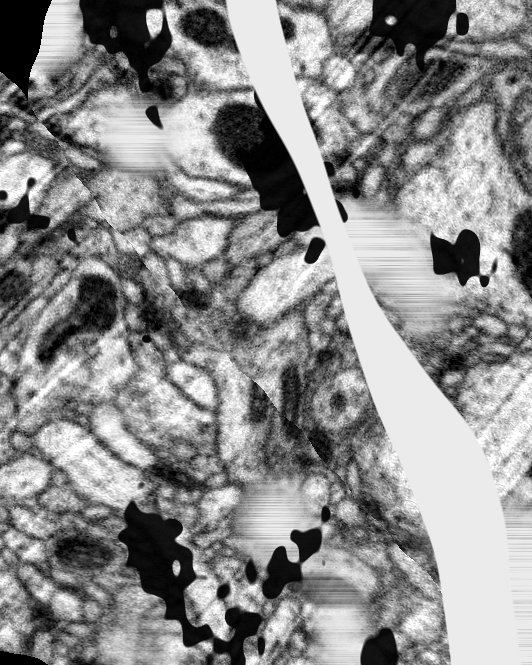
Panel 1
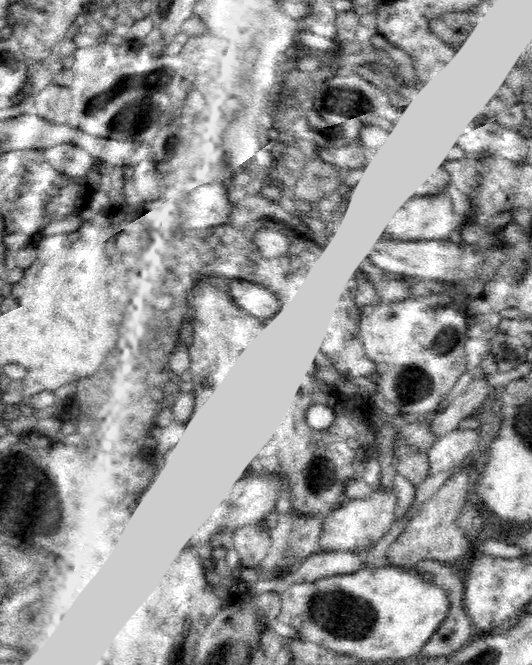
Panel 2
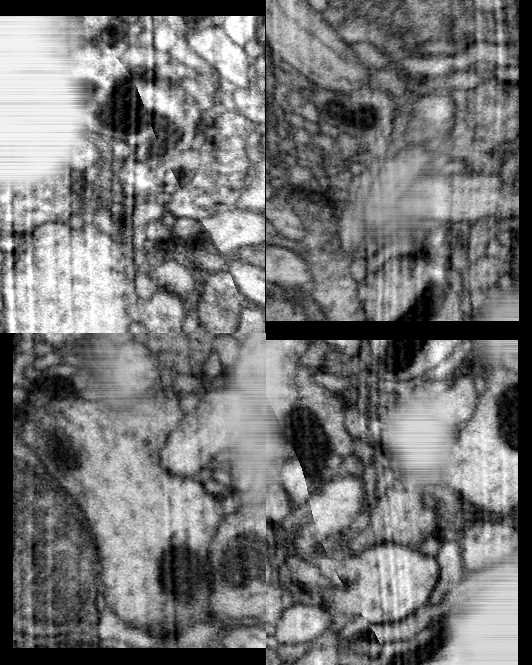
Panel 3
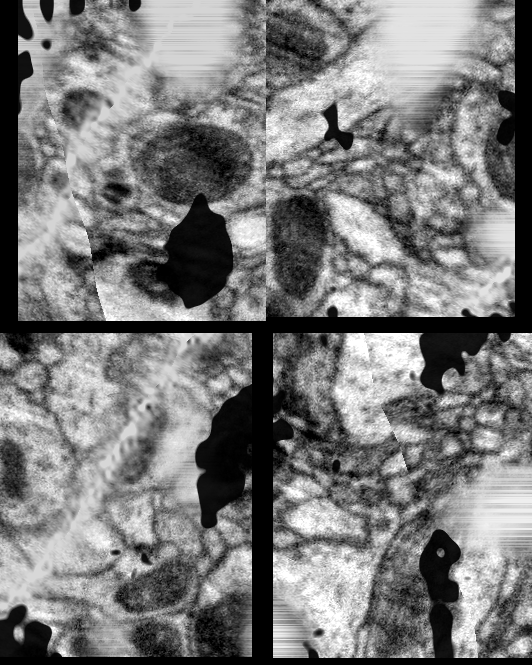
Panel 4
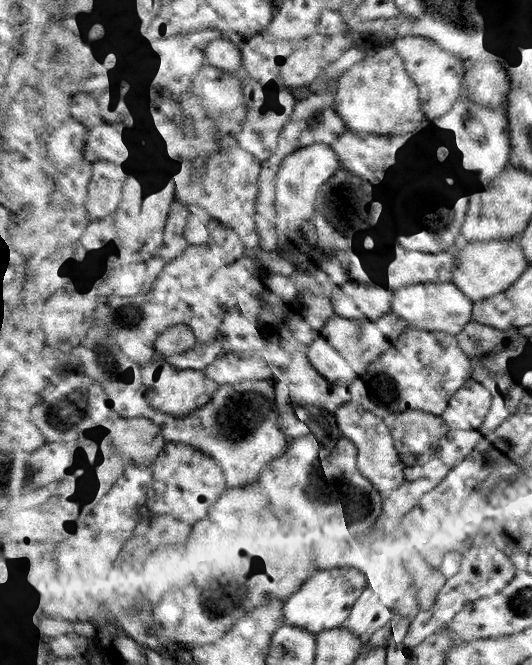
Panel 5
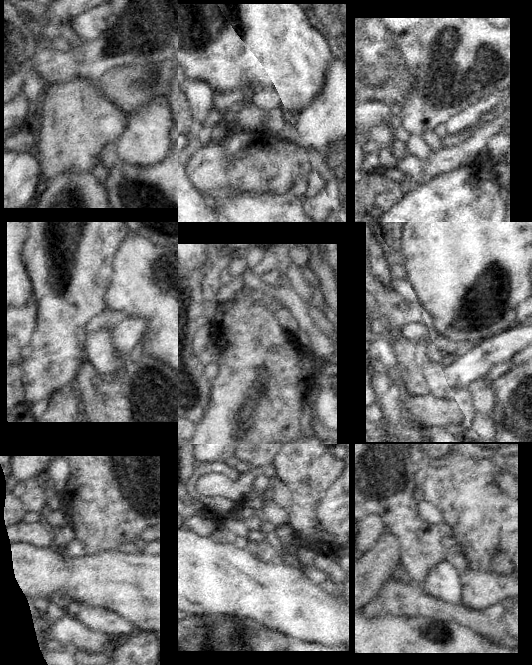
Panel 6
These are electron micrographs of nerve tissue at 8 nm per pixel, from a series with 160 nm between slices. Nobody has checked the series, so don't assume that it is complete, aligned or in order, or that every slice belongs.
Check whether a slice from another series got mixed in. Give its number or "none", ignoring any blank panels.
5

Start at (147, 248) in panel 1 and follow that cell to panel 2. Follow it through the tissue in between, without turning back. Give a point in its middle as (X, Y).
(446, 454)

